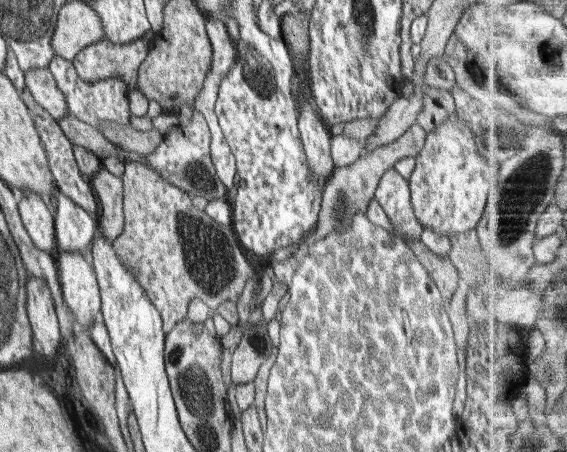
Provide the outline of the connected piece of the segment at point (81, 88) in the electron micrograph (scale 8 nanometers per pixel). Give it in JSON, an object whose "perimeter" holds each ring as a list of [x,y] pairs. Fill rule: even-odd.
{"perimeter":[[[56,55],[47,68],[53,74],[57,88],[65,96],[65,104],[67,104],[70,114],[77,117],[81,122],[86,122],[87,125],[95,128],[99,127],[99,122],[102,122],[102,120],[117,122],[117,125],[123,125],[123,127],[130,126],[129,114],[131,114],[131,111],[128,100],[129,93],[125,88],[125,82],[121,82],[121,78],[84,82],[79,78],[74,66],[71,66],[60,56]]]}

